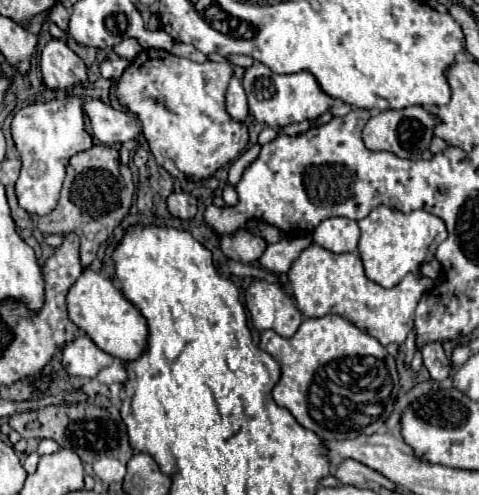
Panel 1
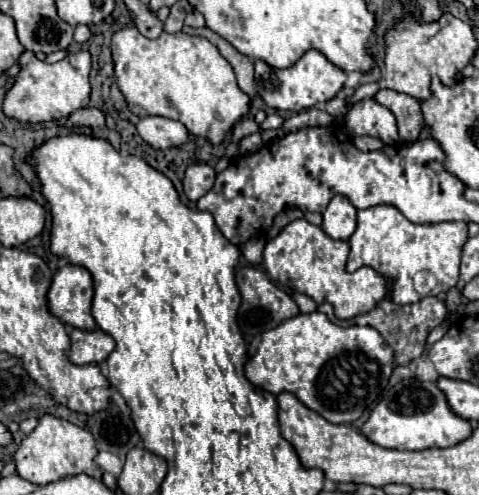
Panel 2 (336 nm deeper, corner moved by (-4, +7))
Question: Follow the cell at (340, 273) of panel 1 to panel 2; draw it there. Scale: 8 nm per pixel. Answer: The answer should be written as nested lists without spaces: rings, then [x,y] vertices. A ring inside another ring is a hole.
[[[293,220],[281,232],[267,240],[263,250],[263,266],[271,280],[281,286],[295,288],[307,294],[317,304],[329,302],[335,308],[335,316],[341,320],[353,318],[357,314],[369,312],[387,294],[387,280],[379,276],[373,268],[359,268],[349,274],[345,262],[349,256],[349,244],[343,240],[333,240],[323,232],[323,228],[309,224],[307,220]]]

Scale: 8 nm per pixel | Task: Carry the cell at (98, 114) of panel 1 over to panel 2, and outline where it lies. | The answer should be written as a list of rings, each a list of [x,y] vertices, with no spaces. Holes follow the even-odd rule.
[[[145,116],[137,122],[139,136],[153,148],[173,148],[187,142],[189,132],[181,122],[161,118],[161,116]]]

